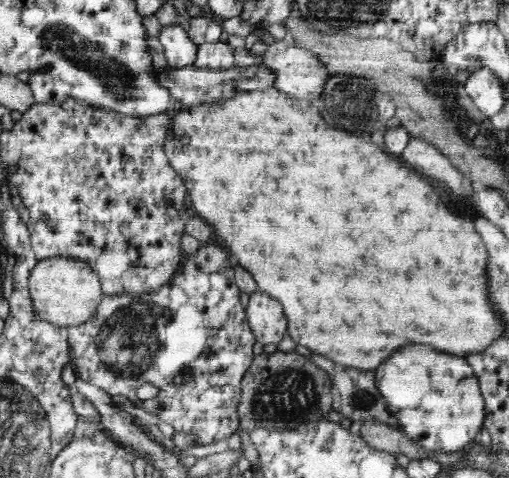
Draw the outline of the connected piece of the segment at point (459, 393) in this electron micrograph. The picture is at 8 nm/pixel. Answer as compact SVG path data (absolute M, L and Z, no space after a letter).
M410 345L394 353L375 372L376 386L397 421L397 429L424 451L456 455L479 443L480 431L485 428L486 402L478 376L466 358Z

